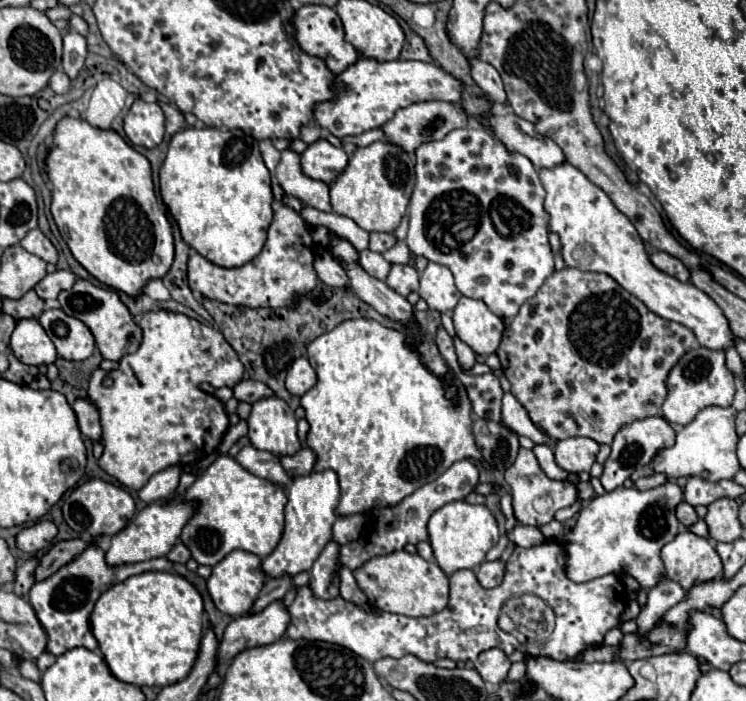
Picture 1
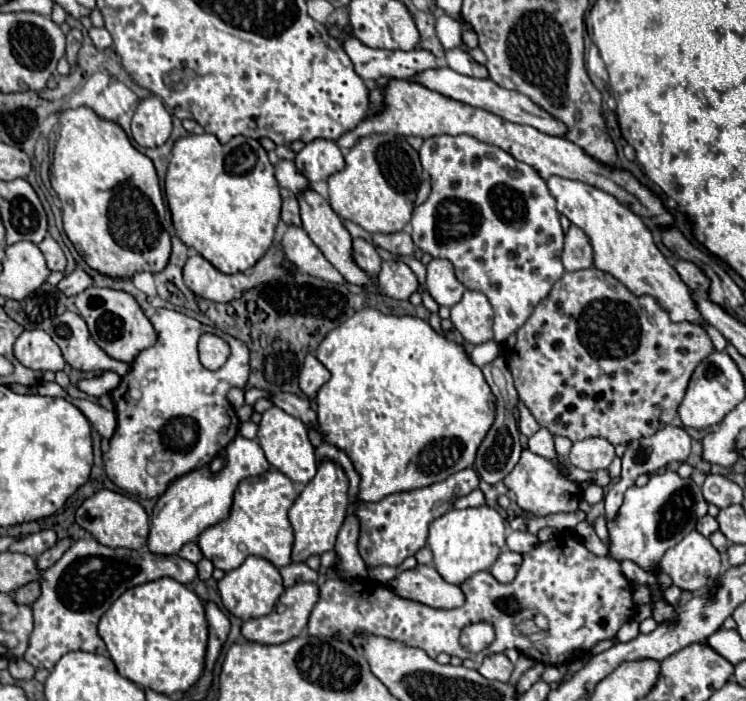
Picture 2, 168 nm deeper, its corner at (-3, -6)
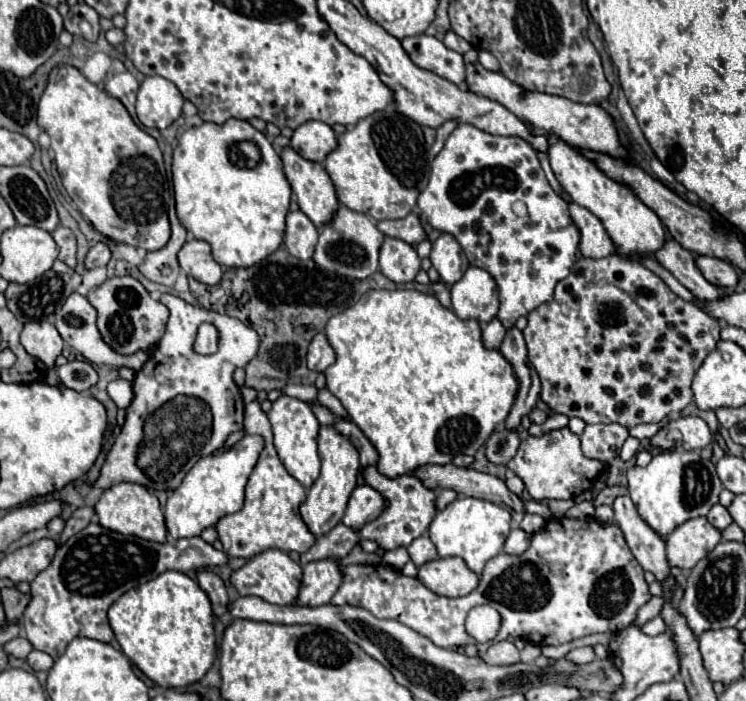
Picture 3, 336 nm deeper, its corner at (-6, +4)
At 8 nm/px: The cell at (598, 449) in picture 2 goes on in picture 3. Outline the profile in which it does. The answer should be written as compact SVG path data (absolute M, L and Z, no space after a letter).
M591 424L585 426L581 438L581 450L587 458L595 458L601 462L613 462L619 456L623 442L629 432L619 424Z

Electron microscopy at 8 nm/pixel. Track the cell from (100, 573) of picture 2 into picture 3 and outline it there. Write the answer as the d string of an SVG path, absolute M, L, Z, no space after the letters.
M91 522L83 532L59 546L51 564L31 582L31 602L19 618L19 624L35 650L47 652L57 660L77 636L111 644L115 636L107 622L107 610L127 590L141 582L149 582L167 570L191 572L193 568L201 570L223 564L227 564L227 554L215 550L199 536L159 544L137 536L123 536Z

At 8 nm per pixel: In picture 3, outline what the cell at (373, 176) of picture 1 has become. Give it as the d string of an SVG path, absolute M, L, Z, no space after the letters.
M387 108L363 118L355 128L343 132L337 142L337 150L325 158L325 170L343 206L375 220L397 220L413 212L431 170L419 124Z

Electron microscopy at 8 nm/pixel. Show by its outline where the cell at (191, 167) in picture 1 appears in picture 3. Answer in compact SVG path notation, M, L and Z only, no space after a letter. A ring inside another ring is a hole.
M227 120L225 124L211 124L203 122L199 126L187 128L179 144L173 152L173 188L175 188L175 204L177 204L177 216L179 222L197 238L211 246L215 260L221 266L239 268L239 266L253 266L259 260L267 258L271 252L275 252L283 242L283 228L285 228L285 216L289 212L289 198L291 198L291 186L287 184L287 178L283 174L283 162L279 154L273 150L271 142L255 130L247 120ZM251 140L259 148L259 162L251 166L237 166L229 158L229 150L237 148L239 142Z

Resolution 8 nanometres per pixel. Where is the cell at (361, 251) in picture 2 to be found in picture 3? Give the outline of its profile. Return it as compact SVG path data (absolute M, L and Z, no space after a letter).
M339 206L339 212L335 214L335 220L321 228L319 242L315 248L315 264L319 264L325 270L337 272L341 276L357 280L365 280L371 274L379 270L379 248L383 244L385 236L377 230L375 222L355 210L349 210L345 206Z

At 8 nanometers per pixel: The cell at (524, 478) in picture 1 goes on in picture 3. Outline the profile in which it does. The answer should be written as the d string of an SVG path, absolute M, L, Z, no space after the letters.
M569 428L549 432L545 436L529 436L521 442L515 458L507 464L525 484L525 490L533 500L569 500L589 490L603 468L603 462L587 458L579 448L579 436Z

